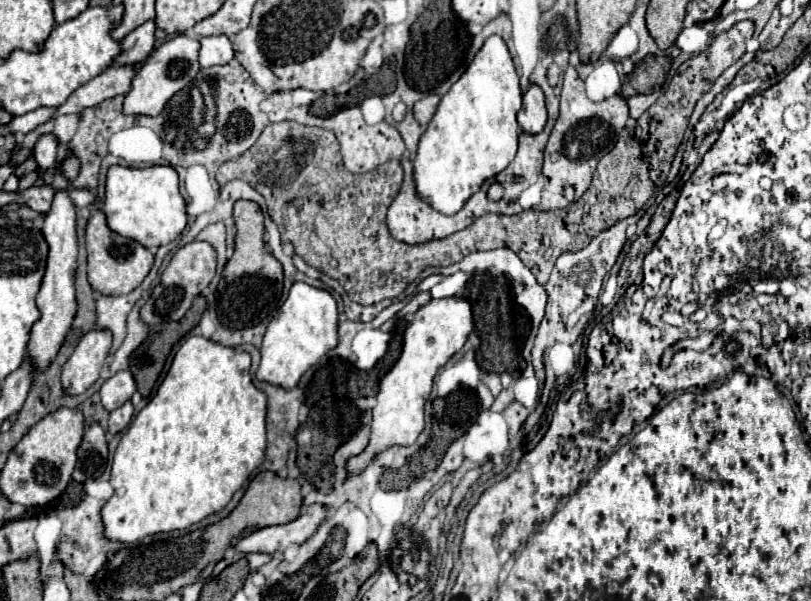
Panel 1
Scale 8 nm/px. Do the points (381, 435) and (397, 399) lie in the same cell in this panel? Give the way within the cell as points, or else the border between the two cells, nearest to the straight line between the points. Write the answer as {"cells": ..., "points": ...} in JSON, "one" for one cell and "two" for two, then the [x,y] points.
{"cells":"one","points":[[391,417]]}

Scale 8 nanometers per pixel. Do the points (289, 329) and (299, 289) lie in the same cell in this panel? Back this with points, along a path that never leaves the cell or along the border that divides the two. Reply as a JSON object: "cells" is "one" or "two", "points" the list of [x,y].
{"cells":"one","points":[[299,309]]}

